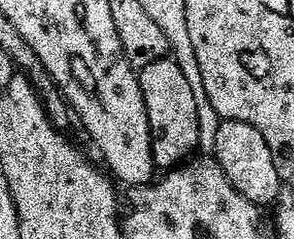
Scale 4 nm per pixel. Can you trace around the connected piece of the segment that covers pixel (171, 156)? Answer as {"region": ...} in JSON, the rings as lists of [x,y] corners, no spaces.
{"region":[[[173,60],[152,62],[143,70],[146,71],[141,71],[140,77],[150,122],[156,122],[157,132],[160,132],[160,138],[154,138],[155,163],[165,164],[172,160],[181,167],[195,157],[194,149],[202,142],[202,114],[198,111],[199,91],[188,84],[188,76],[180,72],[178,63]]]}

